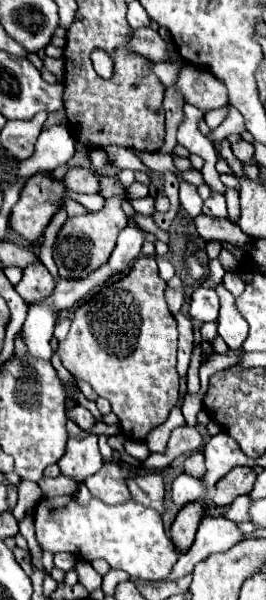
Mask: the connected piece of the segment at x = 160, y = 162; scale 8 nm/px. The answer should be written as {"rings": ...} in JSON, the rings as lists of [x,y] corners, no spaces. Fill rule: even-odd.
{"rings":[[[134,148],[127,149],[138,156],[150,170],[154,170],[154,172],[158,172],[158,170],[172,170],[176,176],[180,176],[180,172],[176,172],[176,168],[174,168],[174,164],[172,164],[172,156],[162,156],[162,154],[158,154],[158,152],[144,154],[144,152],[140,152]]]}

